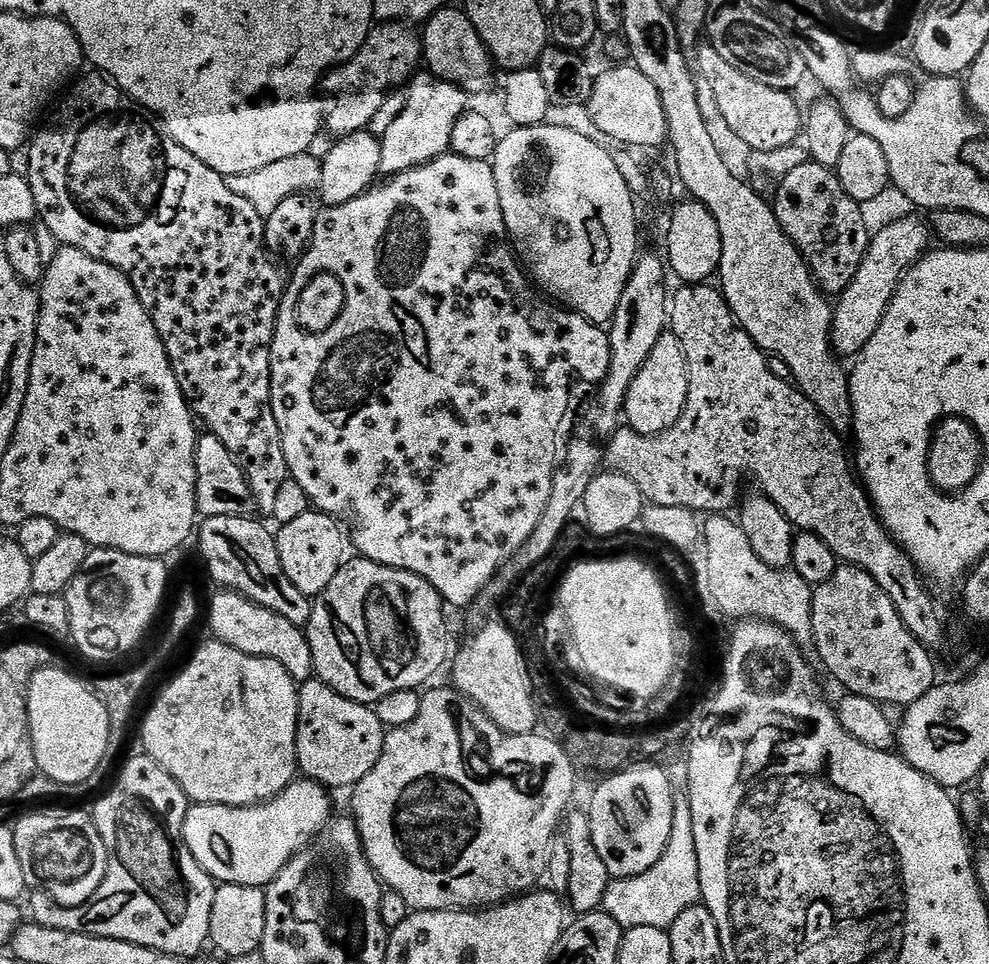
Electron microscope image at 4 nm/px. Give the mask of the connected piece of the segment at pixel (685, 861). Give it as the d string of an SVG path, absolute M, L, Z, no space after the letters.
M673 795L673 808L674 820L670 830L670 840L666 842L666 850L662 850L662 858L658 858L658 862L654 862L654 866L650 866L646 874L638 874L621 880L613 879L606 890L606 898L602 905L603 911L608 912L610 918L614 918L614 922L618 922L626 930L634 926L658 926L667 930L671 928L674 918L682 914L682 910L701 903L698 850L694 850L694 826L690 818L690 802L687 795Z

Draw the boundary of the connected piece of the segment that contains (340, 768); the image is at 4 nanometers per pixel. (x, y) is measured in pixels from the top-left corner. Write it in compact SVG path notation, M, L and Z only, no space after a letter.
M315 678L299 685L300 709L296 735L296 762L299 771L309 780L329 790L351 789L382 755L386 729L369 705L359 704Z

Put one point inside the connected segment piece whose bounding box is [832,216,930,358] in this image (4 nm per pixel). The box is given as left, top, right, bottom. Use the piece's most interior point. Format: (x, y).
(892, 251)

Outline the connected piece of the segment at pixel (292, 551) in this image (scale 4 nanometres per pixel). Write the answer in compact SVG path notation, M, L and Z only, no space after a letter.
M310 510L302 514L302 518L294 518L294 522L279 525L275 533L278 558L282 558L282 570L286 570L286 578L290 578L290 582L294 582L294 586L298 586L298 590L310 598L326 590L326 586L330 586L330 578L334 578L341 564L345 563L346 536L340 533L336 524L339 523L325 512Z

